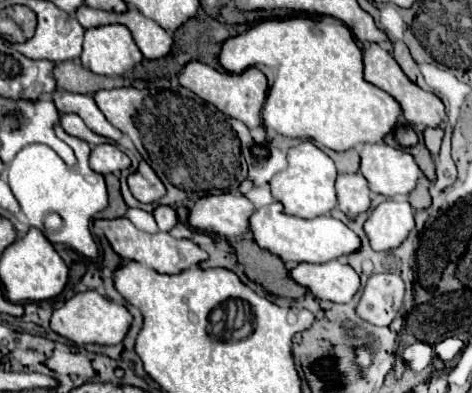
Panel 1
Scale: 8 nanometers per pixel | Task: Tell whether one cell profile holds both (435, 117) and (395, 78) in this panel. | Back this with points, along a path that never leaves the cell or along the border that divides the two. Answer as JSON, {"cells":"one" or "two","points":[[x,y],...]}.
{"cells":"one","points":[[411,97]]}

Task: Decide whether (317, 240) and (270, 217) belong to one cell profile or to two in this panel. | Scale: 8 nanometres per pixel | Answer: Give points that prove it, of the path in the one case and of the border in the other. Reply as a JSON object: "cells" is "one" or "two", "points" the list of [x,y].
{"cells":"one","points":[[293,234]]}

